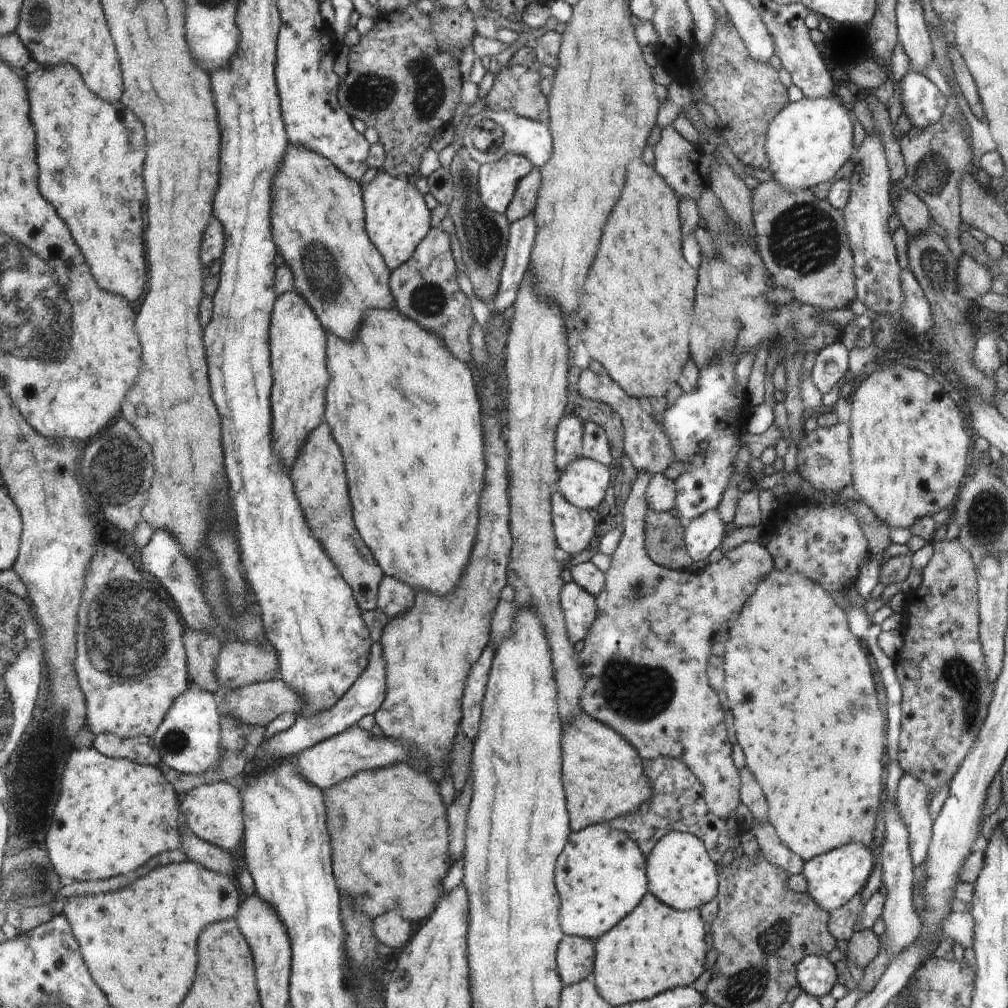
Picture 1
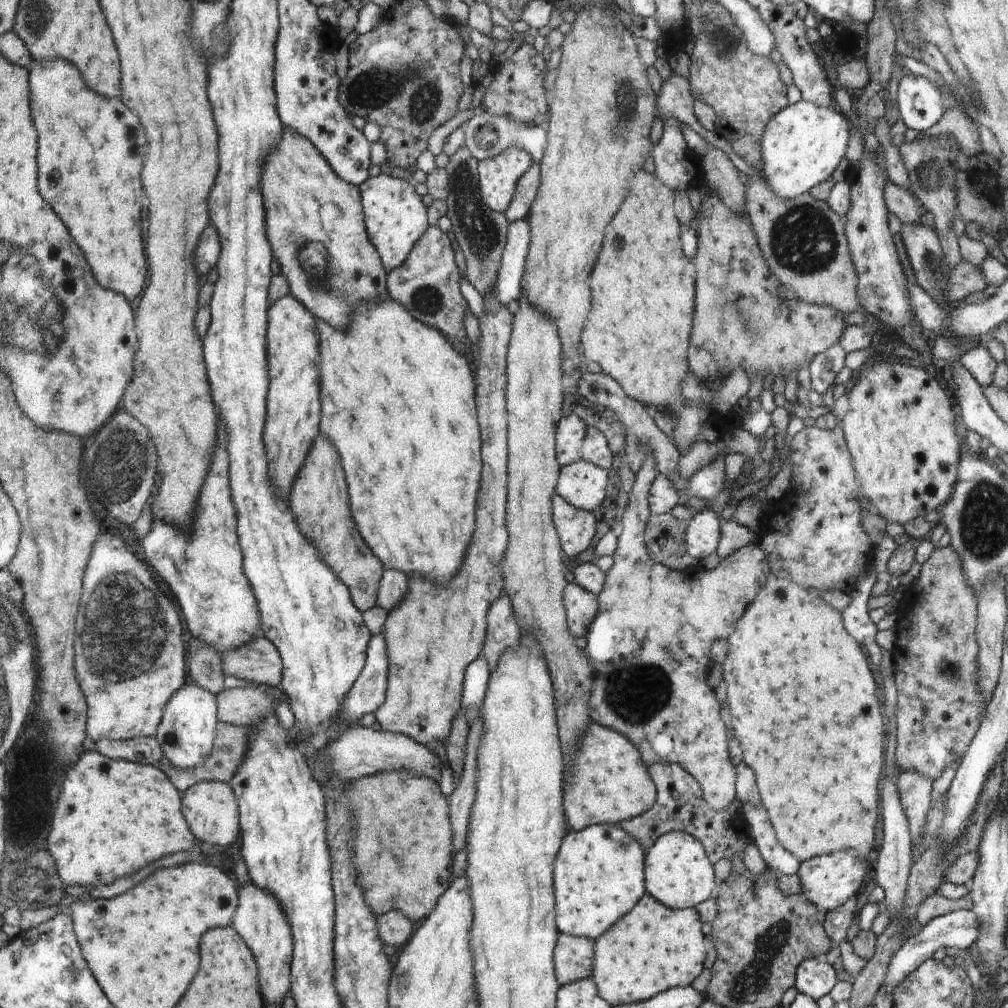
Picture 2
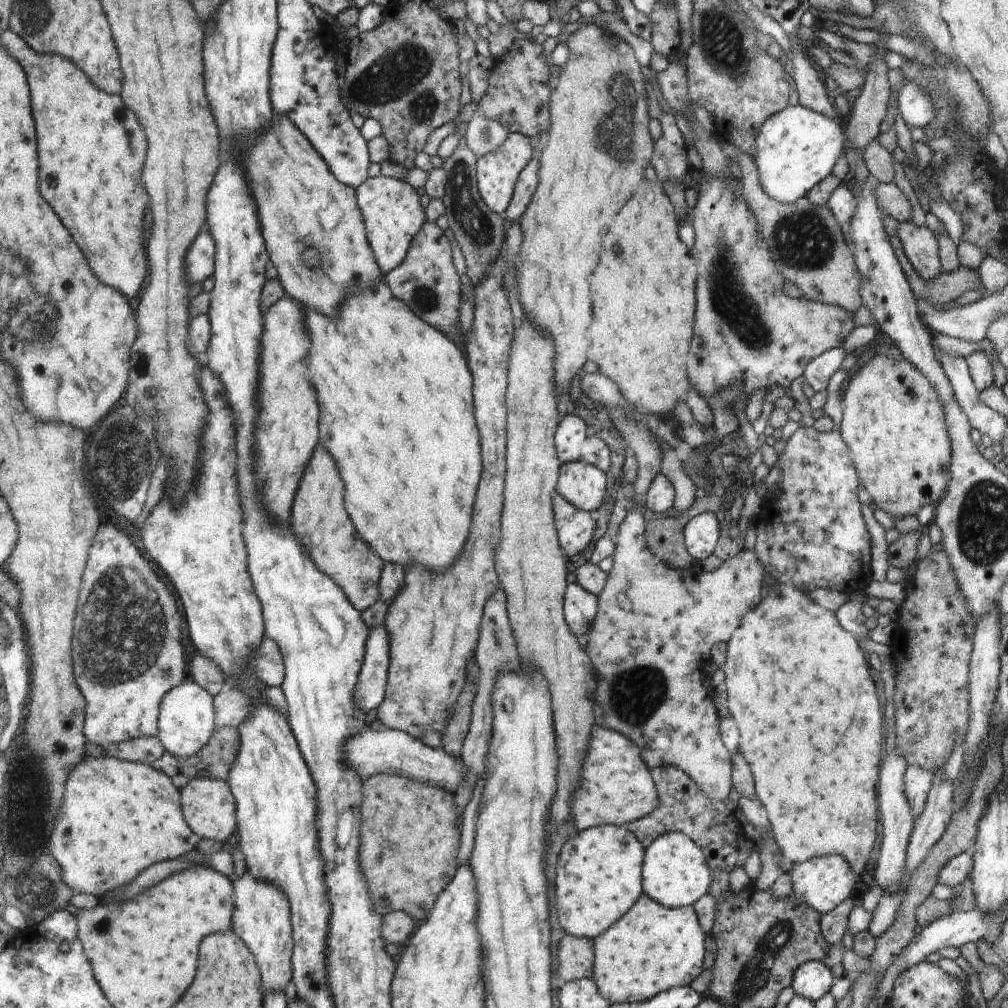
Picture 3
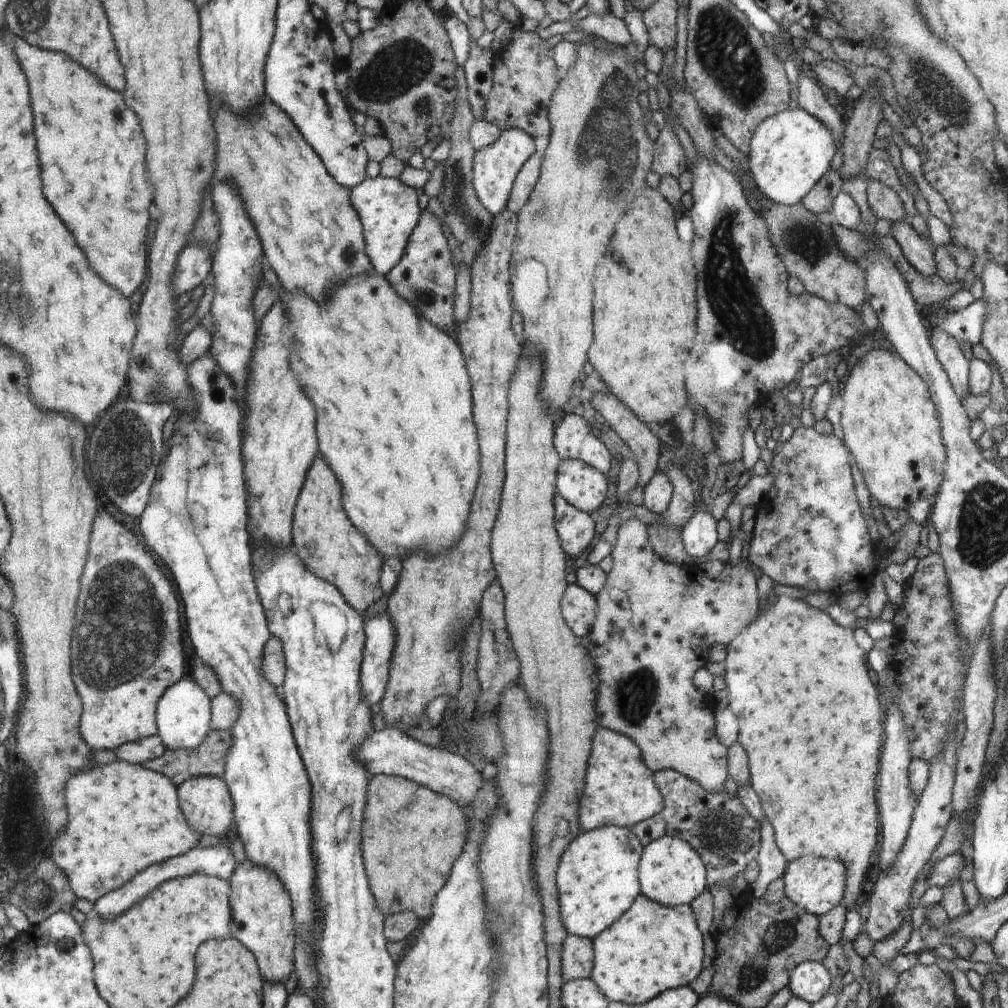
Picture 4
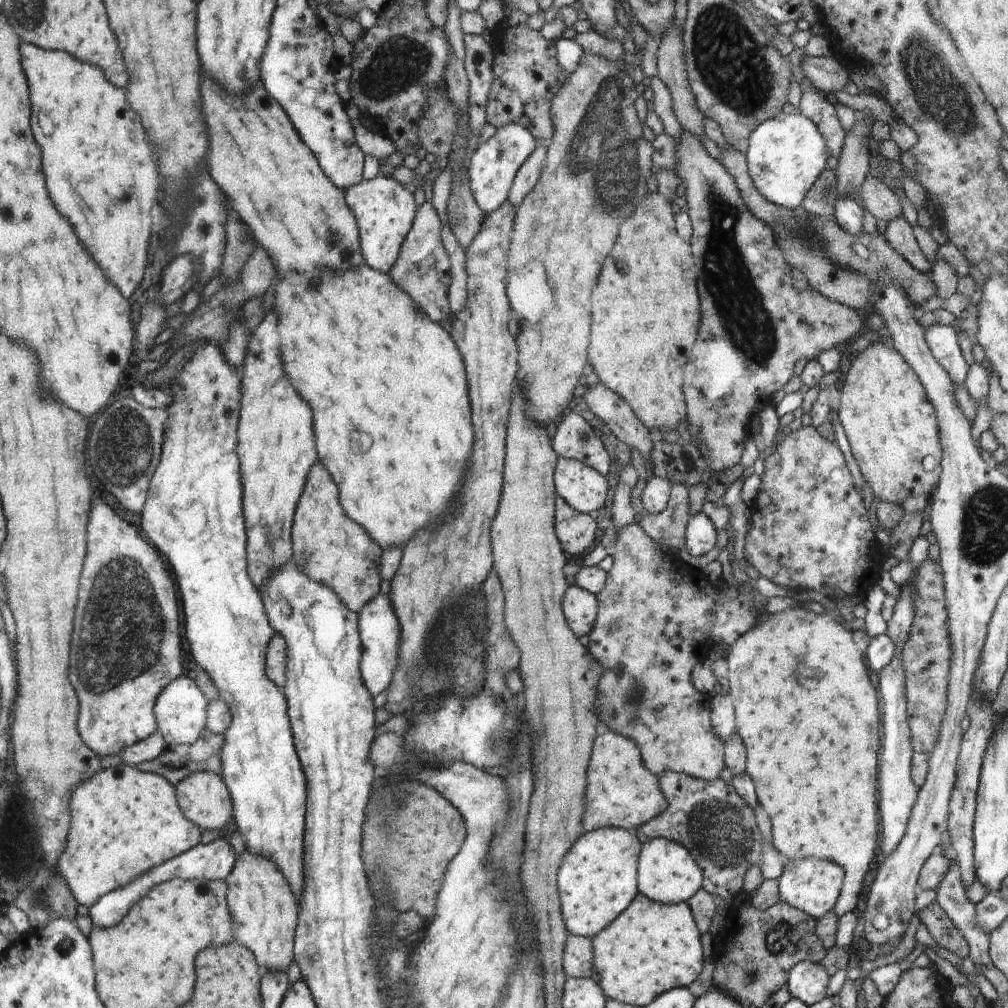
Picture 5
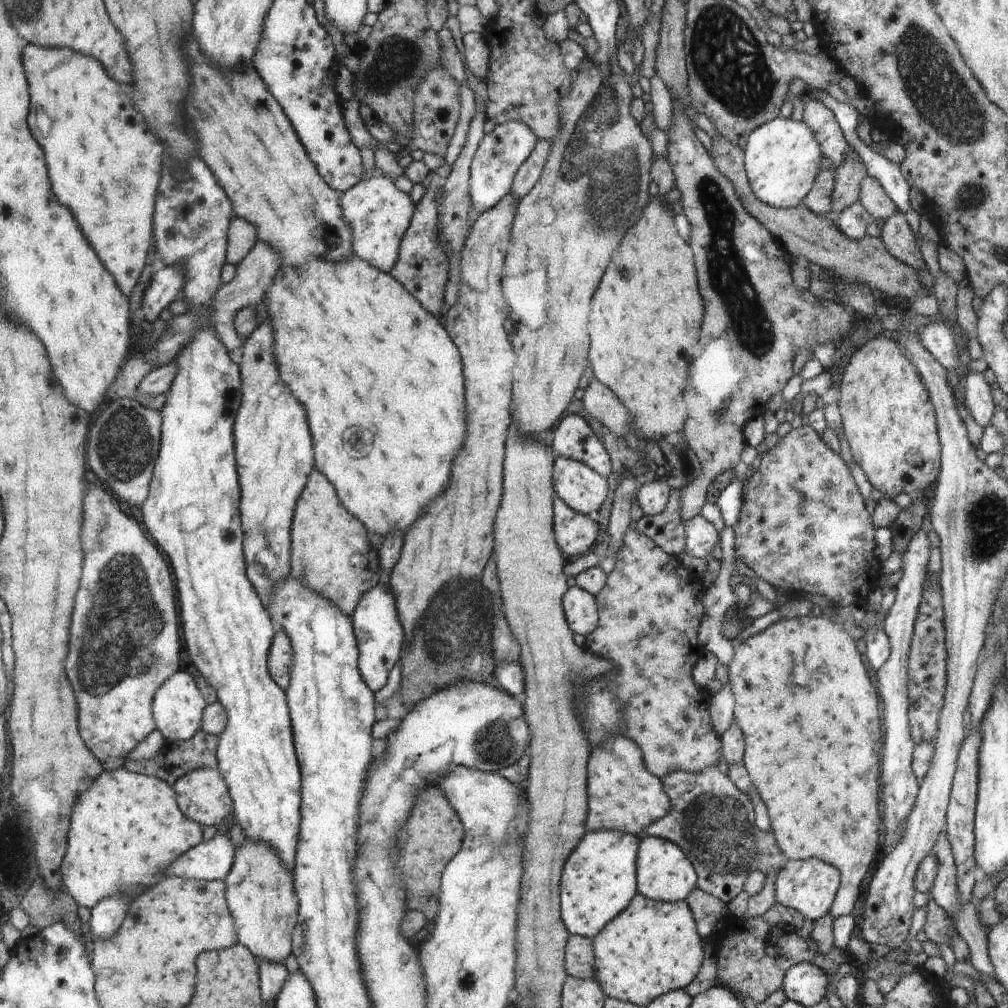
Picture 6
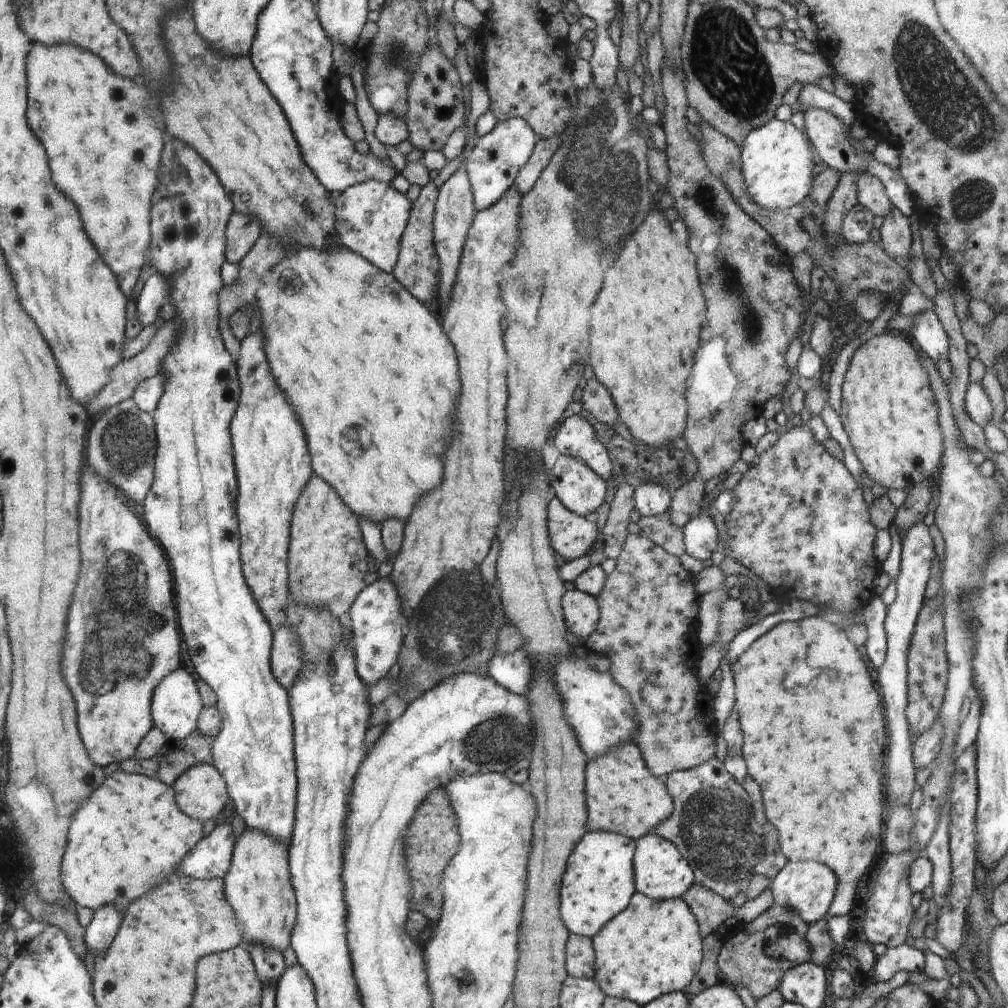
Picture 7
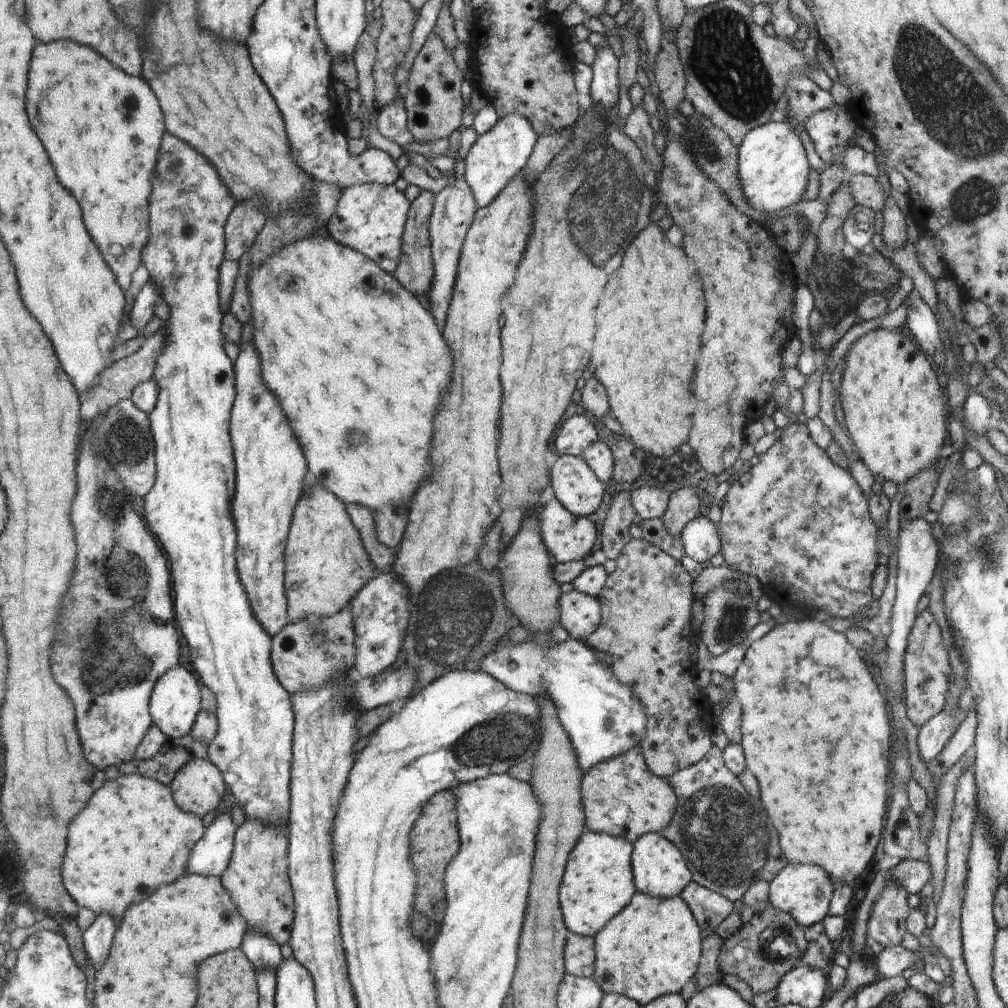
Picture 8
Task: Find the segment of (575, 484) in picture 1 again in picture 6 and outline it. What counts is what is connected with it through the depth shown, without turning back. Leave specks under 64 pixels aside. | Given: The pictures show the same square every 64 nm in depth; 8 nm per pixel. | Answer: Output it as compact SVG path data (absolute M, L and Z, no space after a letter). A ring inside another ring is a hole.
M558 457L555 462L555 489L560 500L583 515L595 515L610 493L605 477L583 461Z

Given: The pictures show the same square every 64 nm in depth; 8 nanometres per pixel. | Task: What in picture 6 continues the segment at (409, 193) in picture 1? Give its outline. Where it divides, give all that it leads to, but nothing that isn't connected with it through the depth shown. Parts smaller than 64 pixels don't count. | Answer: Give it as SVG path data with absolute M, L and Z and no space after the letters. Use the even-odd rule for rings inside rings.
M381 173L361 180L350 190L339 193L343 213L354 233L355 256L364 259L383 273L394 270L399 258L400 243L414 218L415 204L410 195L400 191L396 184Z

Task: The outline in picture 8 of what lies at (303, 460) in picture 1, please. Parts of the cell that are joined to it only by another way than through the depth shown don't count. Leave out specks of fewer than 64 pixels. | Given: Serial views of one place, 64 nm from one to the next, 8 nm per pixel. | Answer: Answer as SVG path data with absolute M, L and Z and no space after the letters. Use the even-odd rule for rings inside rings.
M315 480L310 494L299 496L286 548L286 591L290 622L338 615L374 576L374 564L352 524L347 505Z

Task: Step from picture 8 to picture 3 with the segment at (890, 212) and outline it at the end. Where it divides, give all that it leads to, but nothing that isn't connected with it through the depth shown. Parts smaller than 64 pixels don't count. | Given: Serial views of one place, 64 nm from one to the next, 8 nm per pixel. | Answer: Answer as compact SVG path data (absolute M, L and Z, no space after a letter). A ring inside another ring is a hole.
M902 222L898 224L896 236L922 281L933 280L942 273L938 238L930 228Z

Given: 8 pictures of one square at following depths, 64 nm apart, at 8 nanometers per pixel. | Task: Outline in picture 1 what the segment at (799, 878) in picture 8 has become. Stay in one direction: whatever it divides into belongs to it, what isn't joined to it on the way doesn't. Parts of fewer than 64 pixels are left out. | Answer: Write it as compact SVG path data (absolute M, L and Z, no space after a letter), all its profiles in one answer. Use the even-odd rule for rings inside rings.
M851 842L843 847L835 848L834 851L805 861L804 868L802 868L802 876L806 878L808 894L814 898L816 904L831 912L843 907L844 904L860 894L866 886L874 865L874 858L872 858L870 848L866 848L863 844Z

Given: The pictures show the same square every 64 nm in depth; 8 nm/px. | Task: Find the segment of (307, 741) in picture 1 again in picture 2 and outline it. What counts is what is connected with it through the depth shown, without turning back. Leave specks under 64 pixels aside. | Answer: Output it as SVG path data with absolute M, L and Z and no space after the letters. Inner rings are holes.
M384 634L372 635L366 649L366 660L360 676L342 700L338 720L352 722L365 714L375 713L385 700L389 660Z

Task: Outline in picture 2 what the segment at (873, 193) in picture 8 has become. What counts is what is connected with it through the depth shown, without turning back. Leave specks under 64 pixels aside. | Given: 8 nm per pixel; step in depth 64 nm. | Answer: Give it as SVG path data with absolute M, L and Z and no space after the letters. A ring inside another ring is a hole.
M887 181L884 196L886 197L888 210L897 216L902 225L925 224L924 219L920 218L922 204L908 190Z

